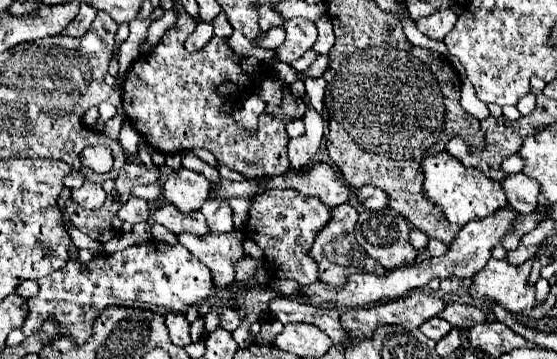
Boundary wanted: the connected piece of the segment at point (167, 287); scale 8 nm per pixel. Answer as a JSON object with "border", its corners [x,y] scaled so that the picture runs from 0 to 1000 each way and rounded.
{"border":[[[262,671],[201,710],[169,716],[158,733],[158,766],[144,760],[144,733],[122,727],[115,749],[68,777],[68,794],[72,816],[50,833],[54,877],[39,911],[43,933],[57,933],[61,922],[68,922],[75,894],[93,877],[115,905],[104,939],[129,933],[133,955],[154,955],[154,944],[165,933],[165,900],[187,855],[255,838],[298,855],[302,866],[327,866],[327,855],[334,850],[366,844],[384,805],[384,777],[381,755],[327,677],[302,682]]]}

